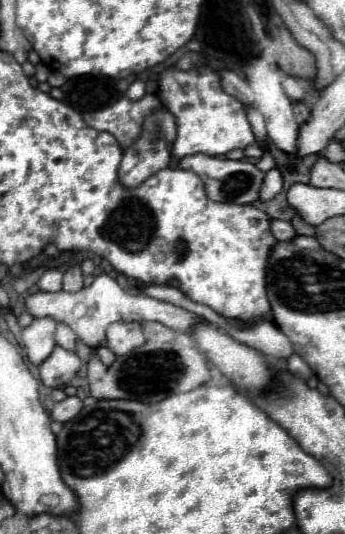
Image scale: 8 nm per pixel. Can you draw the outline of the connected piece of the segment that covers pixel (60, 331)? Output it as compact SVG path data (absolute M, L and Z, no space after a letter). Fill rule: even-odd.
M59 323L59 325L57 325L57 335L55 335L55 339L57 339L57 345L59 345L59 347L63 347L63 349L67 349L67 351L75 351L77 335L71 331L71 327Z

